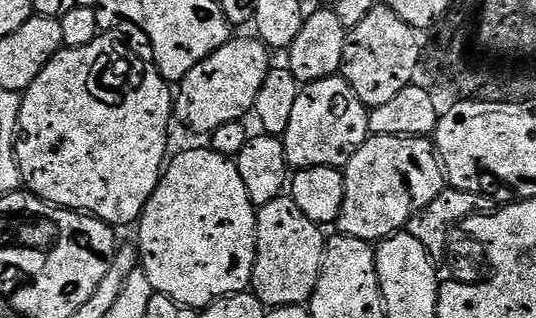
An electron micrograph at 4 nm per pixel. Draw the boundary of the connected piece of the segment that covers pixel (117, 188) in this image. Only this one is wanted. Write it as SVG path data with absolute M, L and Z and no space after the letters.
M106 32L103 33L96 40L92 40L92 44L88 44L84 48L63 48L59 50L58 54L48 65L42 69L40 76L36 76L36 80L32 80L32 84L24 91L22 94L22 107L20 108L20 120L18 121L18 143L16 144L16 156L18 157L18 163L20 164L20 172L22 173L22 180L25 189L31 194L35 194L38 198L43 198L45 202L49 202L52 206L61 206L64 210L76 210L79 212L89 212L94 215L94 217L99 218L101 222L109 222L111 226L115 228L121 228L121 226L126 226L131 222L131 224L137 223L141 219L144 208L148 204L148 200L152 196L152 192L156 189L159 182L162 180L162 175L164 173L164 167L168 162L168 153L166 154L166 145L170 142L170 118L172 122L172 115L174 114L174 104L176 101L175 95L172 93L171 83L167 82L165 78L162 77L162 73L158 71L158 67L154 65L153 61L141 58L138 54L133 54L120 39L114 38L113 33Z

